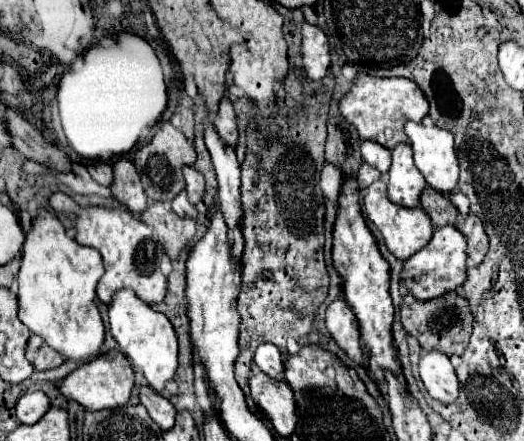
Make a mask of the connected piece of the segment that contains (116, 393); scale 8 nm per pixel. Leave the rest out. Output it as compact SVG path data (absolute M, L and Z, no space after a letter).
M108 351L98 355L94 361L80 365L72 373L68 373L64 379L56 383L56 387L66 399L74 399L76 403L84 405L90 411L116 409L116 407L128 405L130 393L134 387L134 373L132 373L130 361L120 351Z

